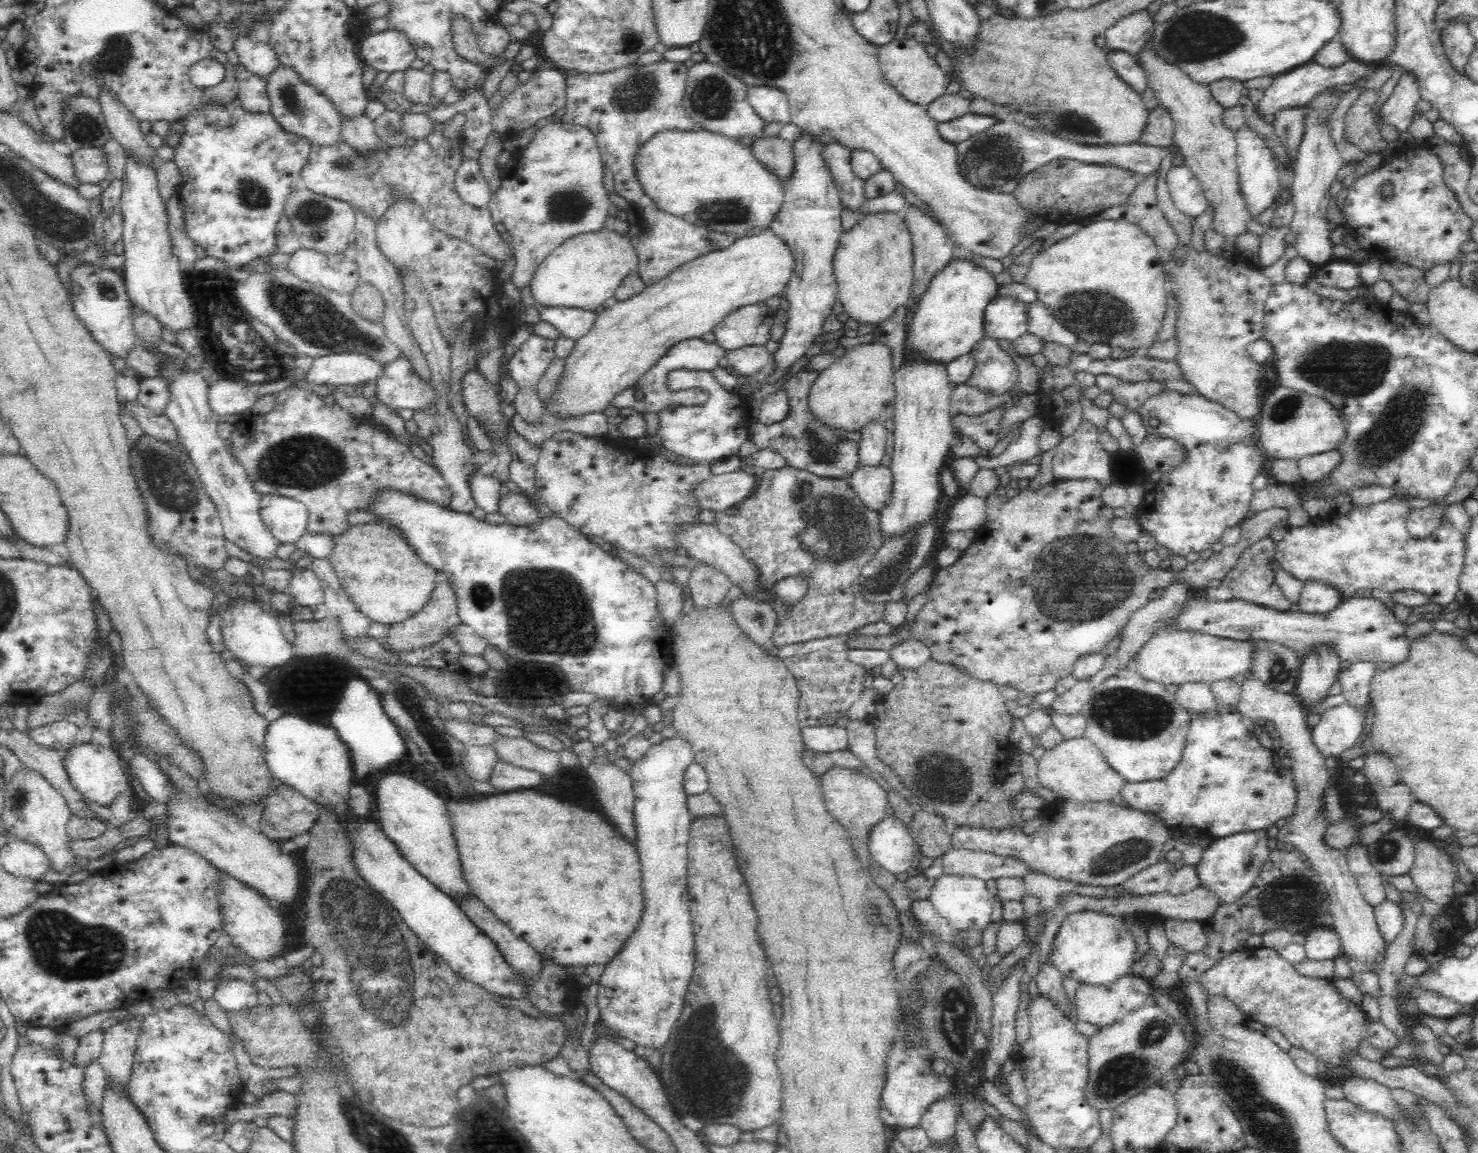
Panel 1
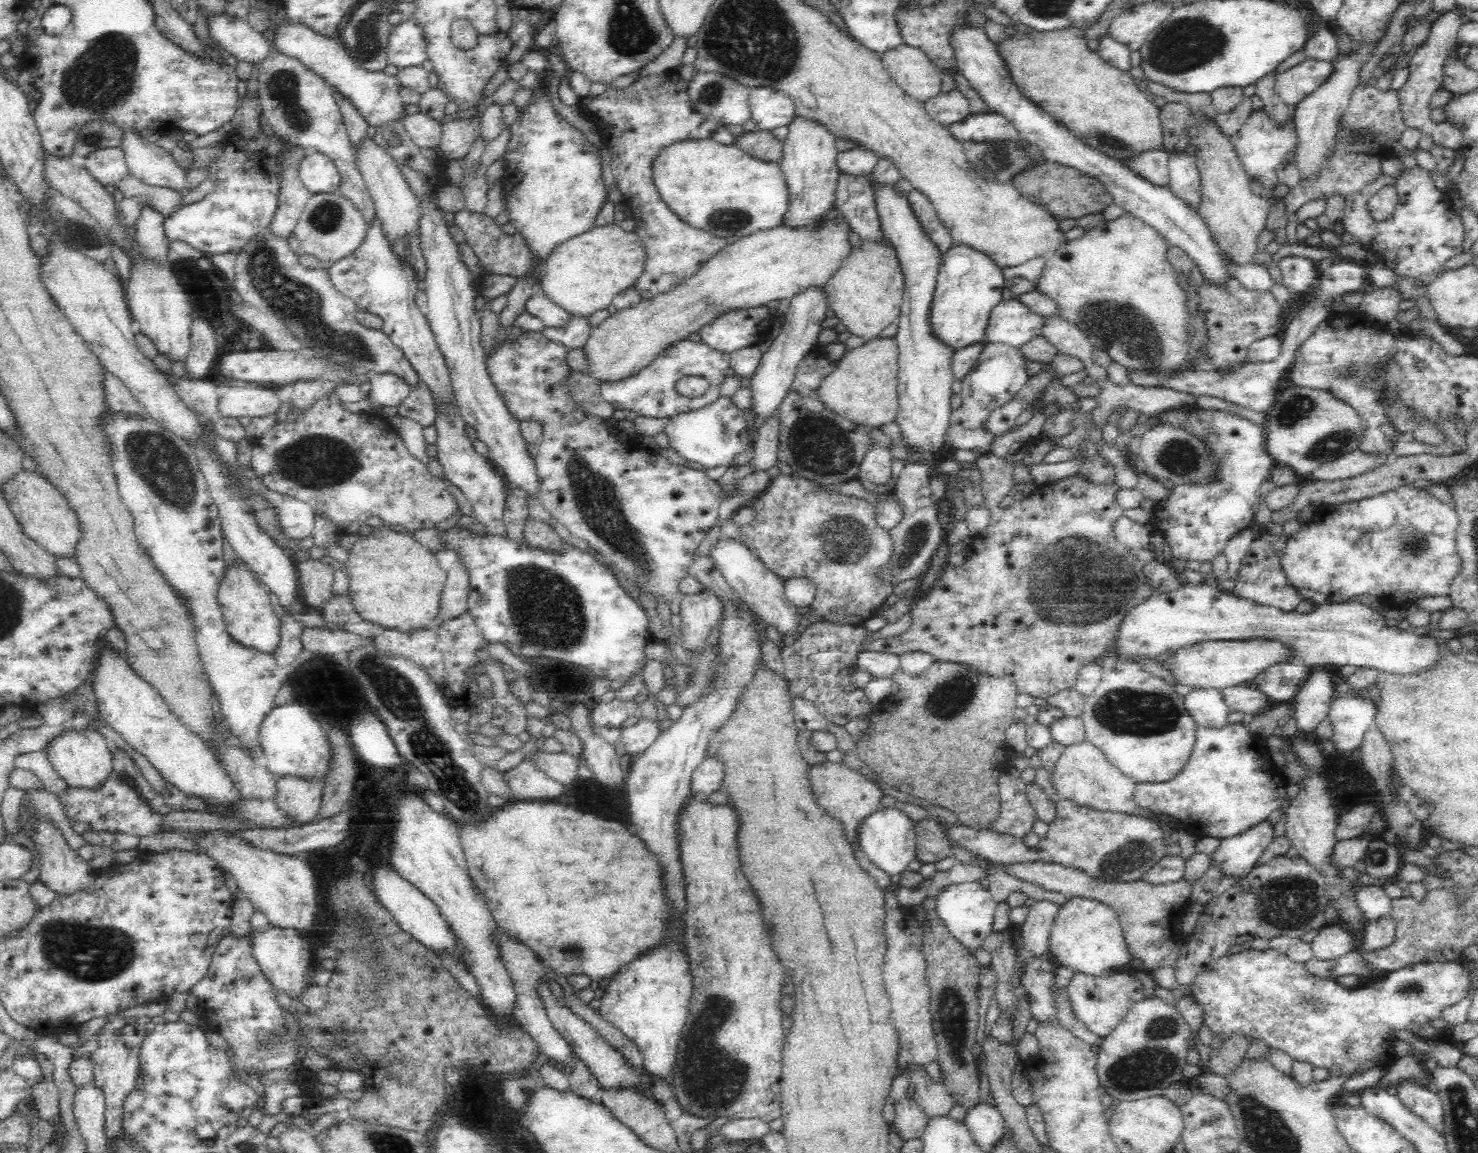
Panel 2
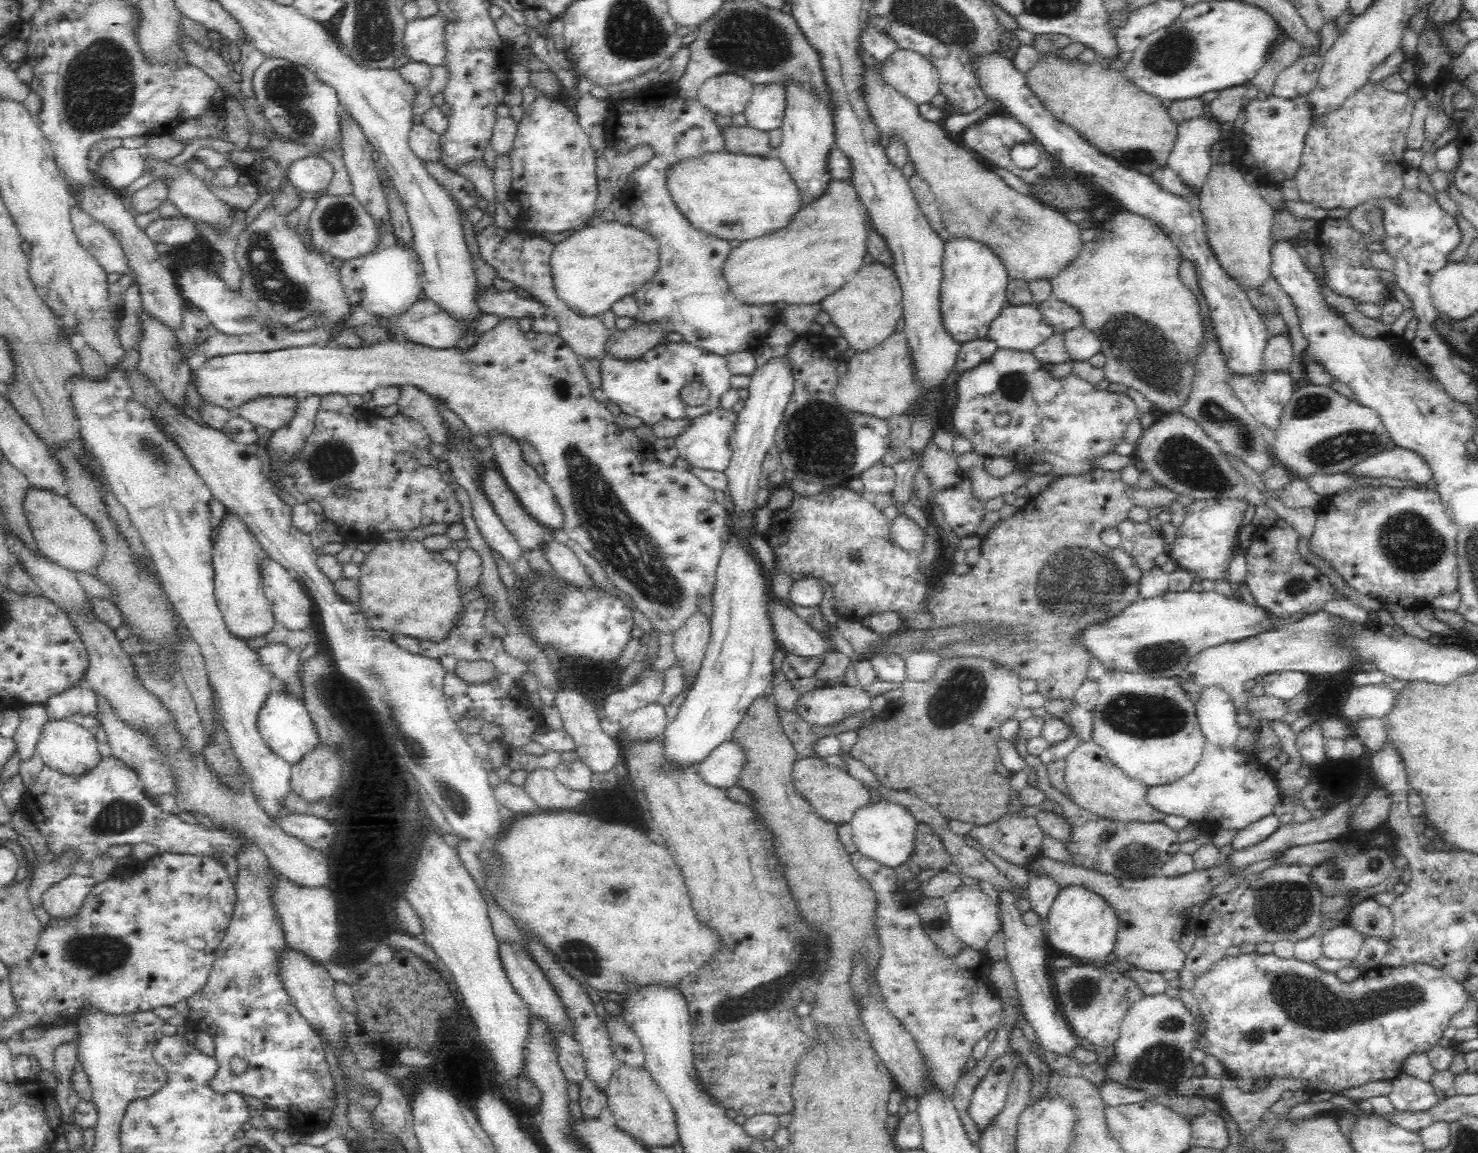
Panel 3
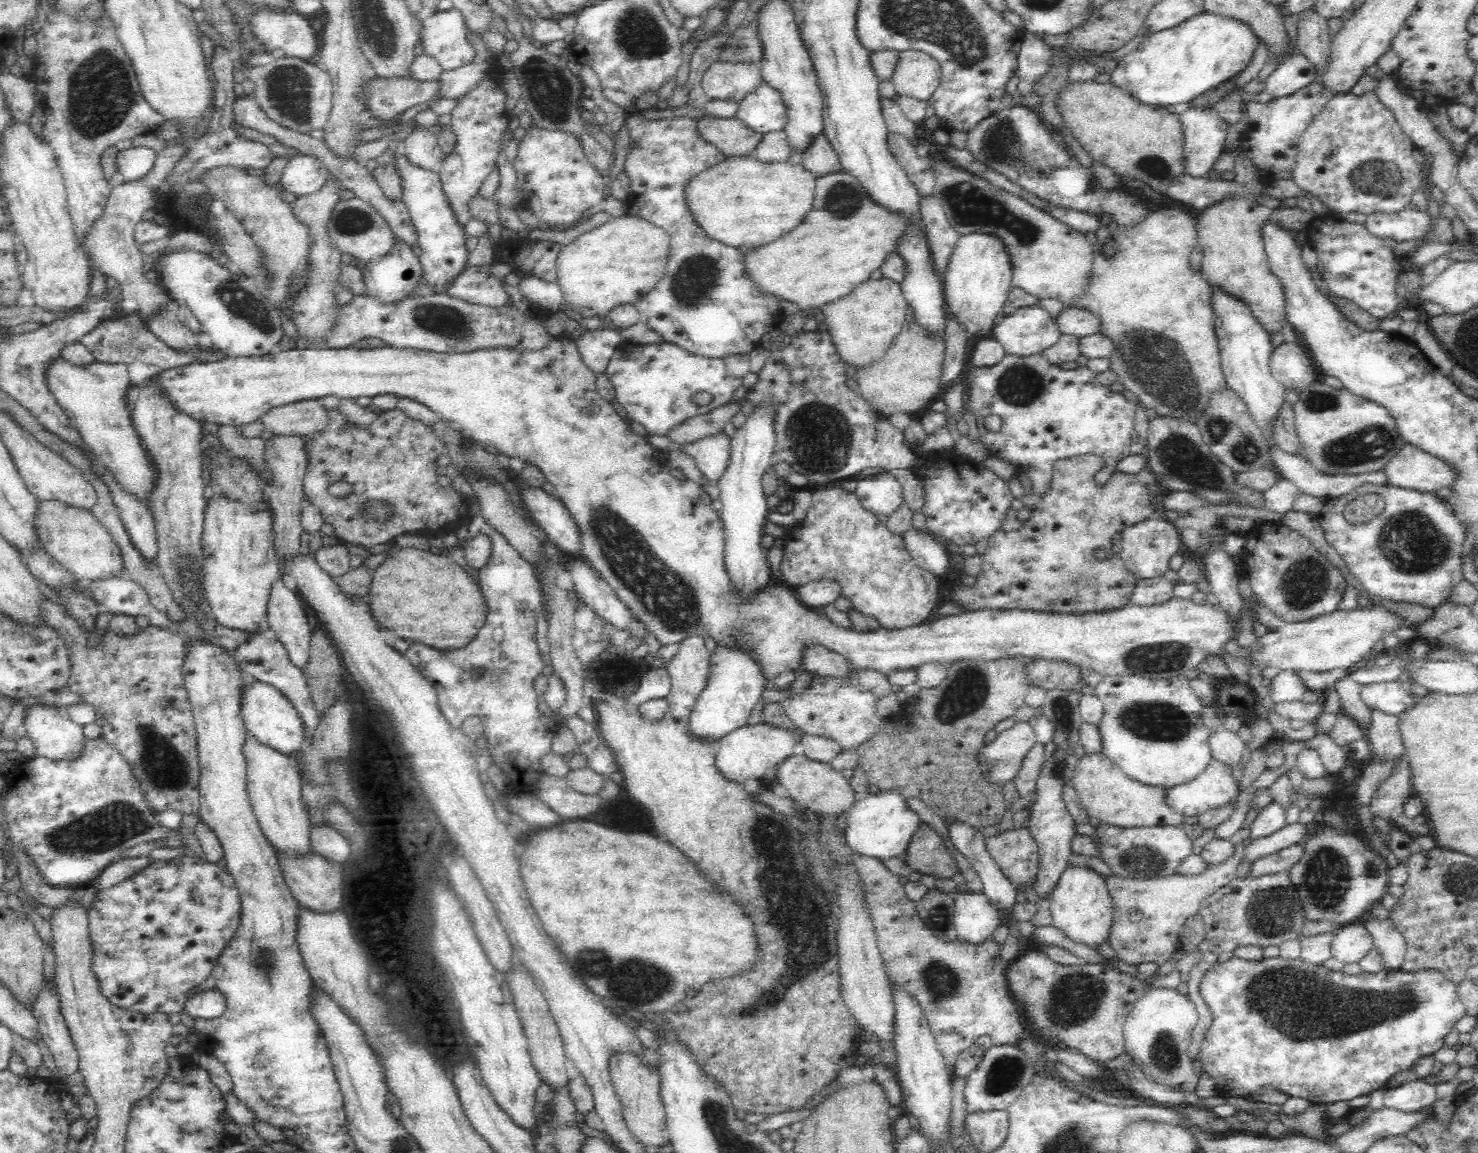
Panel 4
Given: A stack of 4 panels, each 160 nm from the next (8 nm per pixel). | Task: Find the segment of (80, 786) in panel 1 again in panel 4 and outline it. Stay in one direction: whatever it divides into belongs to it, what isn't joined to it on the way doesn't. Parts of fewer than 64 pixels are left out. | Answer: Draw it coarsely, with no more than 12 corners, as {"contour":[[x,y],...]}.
{"contour":[[32,705],[23,726],[35,756],[71,762],[84,728],[54,706]]}

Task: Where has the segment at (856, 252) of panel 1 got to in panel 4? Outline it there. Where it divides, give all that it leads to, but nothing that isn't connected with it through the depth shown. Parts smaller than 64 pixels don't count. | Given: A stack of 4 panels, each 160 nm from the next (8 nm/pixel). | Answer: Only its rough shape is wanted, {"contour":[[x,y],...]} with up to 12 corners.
{"contour":[[866,279],[821,306],[832,342],[856,368],[906,324],[901,284]]}

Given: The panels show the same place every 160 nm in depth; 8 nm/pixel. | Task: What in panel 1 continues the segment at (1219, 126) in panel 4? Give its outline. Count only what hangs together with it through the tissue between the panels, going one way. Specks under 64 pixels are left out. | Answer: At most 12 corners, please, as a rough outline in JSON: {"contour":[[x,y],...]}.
{"contour":[[1185,164],[1168,170],[1176,208],[1192,220],[1208,208],[1200,181]]}

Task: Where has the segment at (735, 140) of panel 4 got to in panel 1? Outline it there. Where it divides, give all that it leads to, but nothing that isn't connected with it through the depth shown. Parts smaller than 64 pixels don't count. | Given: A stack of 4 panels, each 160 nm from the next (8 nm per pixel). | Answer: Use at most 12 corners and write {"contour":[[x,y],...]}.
{"contour":[[780,136],[752,142],[752,153],[785,185],[796,170],[792,143]]}

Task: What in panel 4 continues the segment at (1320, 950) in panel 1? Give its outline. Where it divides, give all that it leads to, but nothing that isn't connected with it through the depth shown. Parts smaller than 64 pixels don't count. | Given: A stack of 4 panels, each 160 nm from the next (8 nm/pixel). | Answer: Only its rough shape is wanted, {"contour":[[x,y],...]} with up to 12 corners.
{"contour":[[1360,922],[1333,932],[1331,957],[1358,963],[1373,946]]}

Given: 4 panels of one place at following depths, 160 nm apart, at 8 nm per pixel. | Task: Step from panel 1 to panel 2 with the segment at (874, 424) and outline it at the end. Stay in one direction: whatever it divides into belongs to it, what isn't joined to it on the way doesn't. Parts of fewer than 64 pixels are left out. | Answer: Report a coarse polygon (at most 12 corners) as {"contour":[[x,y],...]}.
{"contour":[[872,443],[859,465],[857,479],[875,486],[891,479],[889,447]]}

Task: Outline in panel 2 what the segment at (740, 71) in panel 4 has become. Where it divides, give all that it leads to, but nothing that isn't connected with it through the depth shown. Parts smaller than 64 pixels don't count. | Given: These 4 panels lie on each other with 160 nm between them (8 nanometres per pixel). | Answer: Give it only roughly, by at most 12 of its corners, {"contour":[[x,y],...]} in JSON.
{"contour":[[695,69],[692,109],[718,124],[751,119],[749,87]]}

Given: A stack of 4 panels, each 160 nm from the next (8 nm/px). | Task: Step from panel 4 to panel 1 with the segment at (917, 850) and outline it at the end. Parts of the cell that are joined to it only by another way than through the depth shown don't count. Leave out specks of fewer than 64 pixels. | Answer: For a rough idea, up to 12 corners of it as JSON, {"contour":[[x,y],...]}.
{"contour":[[921,808],[910,828],[922,856],[953,847],[951,823]]}

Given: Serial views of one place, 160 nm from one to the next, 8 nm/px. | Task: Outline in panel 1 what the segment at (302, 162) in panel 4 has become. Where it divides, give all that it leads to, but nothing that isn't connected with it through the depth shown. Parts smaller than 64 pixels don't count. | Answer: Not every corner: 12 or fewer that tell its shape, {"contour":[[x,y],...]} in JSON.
{"contour":[[466,117],[424,138],[312,145],[301,184],[369,220],[407,200],[501,264],[510,244],[455,187]]}

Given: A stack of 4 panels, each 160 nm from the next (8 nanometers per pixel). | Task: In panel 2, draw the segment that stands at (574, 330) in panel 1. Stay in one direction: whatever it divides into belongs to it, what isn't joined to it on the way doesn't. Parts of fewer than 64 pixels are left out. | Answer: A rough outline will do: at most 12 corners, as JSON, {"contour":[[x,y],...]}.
{"contour":[[538,292],[525,314],[545,327],[566,328],[575,316]]}

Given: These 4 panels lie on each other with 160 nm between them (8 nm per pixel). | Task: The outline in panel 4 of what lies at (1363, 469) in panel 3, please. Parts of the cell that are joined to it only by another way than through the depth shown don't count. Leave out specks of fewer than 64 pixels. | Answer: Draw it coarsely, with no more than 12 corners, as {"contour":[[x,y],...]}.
{"contour":[[1405,445],[1383,468],[1389,486],[1436,492],[1454,470]]}

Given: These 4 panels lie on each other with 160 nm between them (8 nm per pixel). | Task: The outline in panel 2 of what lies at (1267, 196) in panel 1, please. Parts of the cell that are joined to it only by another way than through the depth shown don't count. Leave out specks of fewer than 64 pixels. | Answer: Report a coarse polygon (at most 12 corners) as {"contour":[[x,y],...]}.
{"contour":[[1252,112],[1230,137],[1253,189],[1279,184],[1296,133]]}

